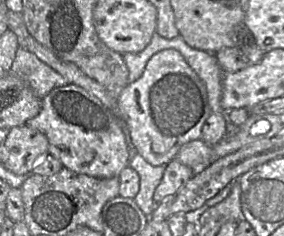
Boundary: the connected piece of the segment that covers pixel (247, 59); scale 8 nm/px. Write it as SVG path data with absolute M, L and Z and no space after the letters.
M242 24L237 29L237 45L215 53L217 61L225 73L236 72L258 63L265 52L253 43L251 33Z

